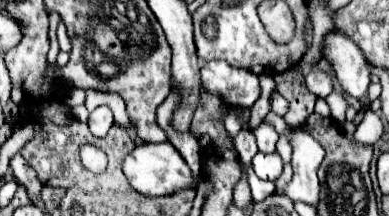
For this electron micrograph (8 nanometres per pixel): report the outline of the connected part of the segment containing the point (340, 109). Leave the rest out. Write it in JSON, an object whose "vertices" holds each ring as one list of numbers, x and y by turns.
{"vertices":[[332,91,332,95,328,97,328,103,330,103,330,107,332,107,332,119,334,119,334,121,344,121,344,113,346,113,348,103,344,101,342,93]]}

